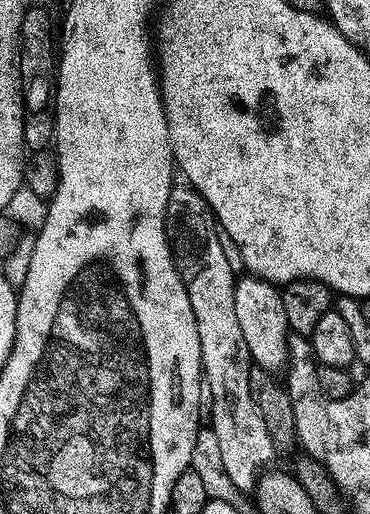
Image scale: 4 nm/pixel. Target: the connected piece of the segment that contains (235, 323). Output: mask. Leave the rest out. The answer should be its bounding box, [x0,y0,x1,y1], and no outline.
[166,183,276,490]

